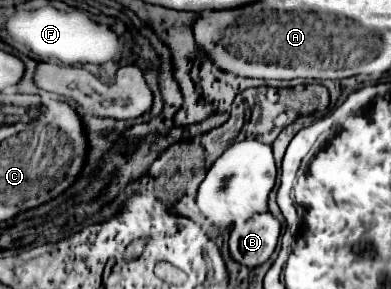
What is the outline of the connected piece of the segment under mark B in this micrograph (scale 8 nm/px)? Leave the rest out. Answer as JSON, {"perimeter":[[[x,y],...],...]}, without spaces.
{"perimeter":[[[271,212],[253,214],[249,220],[233,226],[229,236],[231,256],[249,268],[255,268],[273,254],[279,234],[281,222]]]}

